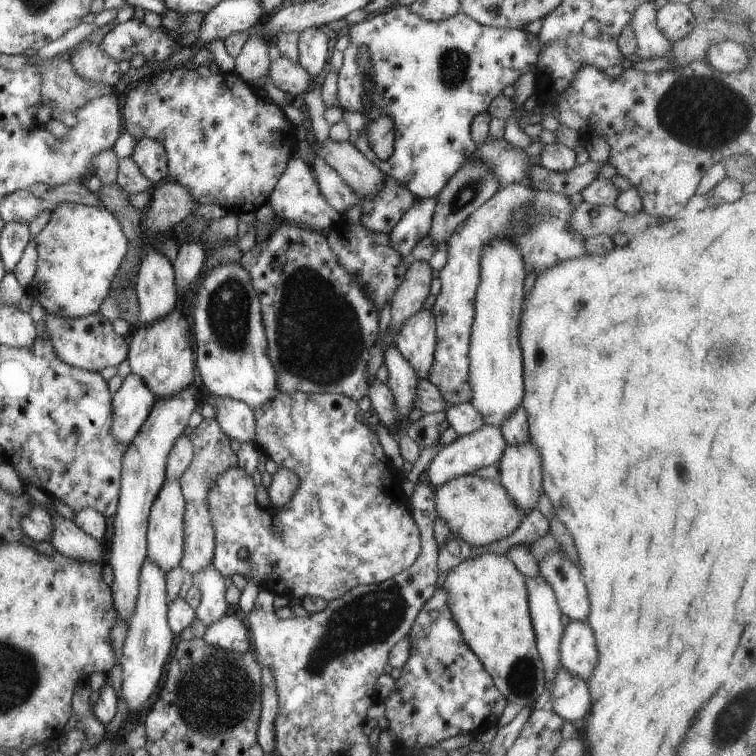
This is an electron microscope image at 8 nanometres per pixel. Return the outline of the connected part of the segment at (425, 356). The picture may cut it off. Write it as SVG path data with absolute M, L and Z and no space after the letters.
M420 308L410 316L395 337L394 345L414 368L419 380L428 378L436 348L436 320L433 311Z

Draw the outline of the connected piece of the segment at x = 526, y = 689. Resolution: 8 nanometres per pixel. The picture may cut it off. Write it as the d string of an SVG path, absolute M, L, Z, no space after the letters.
M476 550L449 570L443 588L464 642L482 661L507 702L517 704L519 708L532 706L544 692L545 678L528 602L526 576L506 554L481 554Z

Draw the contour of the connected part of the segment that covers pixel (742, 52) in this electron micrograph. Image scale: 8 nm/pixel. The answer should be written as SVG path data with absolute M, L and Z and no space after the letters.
M726 40L710 46L704 61L722 73L740 72L750 64L750 53L747 45Z

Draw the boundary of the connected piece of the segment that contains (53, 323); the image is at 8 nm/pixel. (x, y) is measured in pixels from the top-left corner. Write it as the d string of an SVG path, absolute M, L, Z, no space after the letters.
M46 311L44 334L50 338L58 358L66 364L87 370L100 372L104 368L118 366L127 359L129 351L128 336L119 335L112 328L112 321L99 312L82 318L64 318Z

